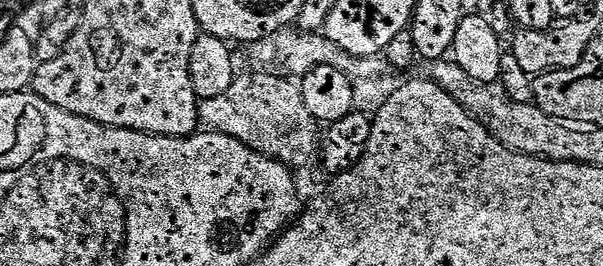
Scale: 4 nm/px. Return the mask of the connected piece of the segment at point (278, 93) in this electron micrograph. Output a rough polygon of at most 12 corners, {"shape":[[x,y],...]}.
{"shape":[[271,70],[236,76],[199,105],[210,131],[292,170],[321,128],[300,85]]}

